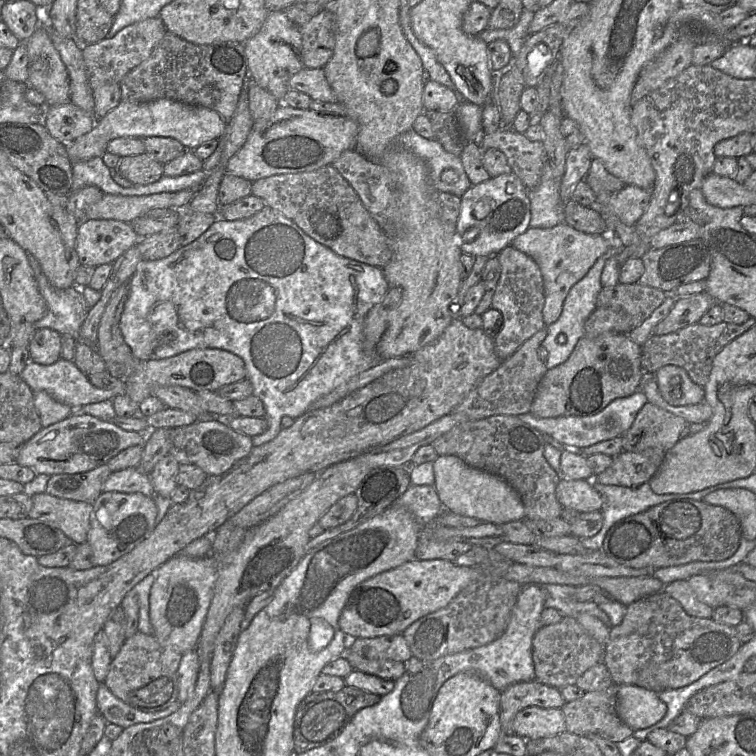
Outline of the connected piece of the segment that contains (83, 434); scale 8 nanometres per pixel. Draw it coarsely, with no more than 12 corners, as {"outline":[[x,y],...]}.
{"outline":[[92,415],[42,427],[17,464],[36,475],[106,464],[147,433]]}

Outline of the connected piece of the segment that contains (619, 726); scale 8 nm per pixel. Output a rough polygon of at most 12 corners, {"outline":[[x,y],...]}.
{"outline":[[618,687],[561,708],[566,731],[616,744],[634,731],[617,714]]}

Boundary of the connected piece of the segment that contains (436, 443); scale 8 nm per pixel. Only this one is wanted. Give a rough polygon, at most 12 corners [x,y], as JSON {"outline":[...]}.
{"outline":[[514,415],[464,421],[438,456],[507,481],[525,519],[561,517],[542,433]]}

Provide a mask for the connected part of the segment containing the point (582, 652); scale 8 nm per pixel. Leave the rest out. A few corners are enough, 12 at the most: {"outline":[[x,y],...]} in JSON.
{"outline":[[577,618],[532,640],[535,680],[575,685],[603,663],[605,645]]}

